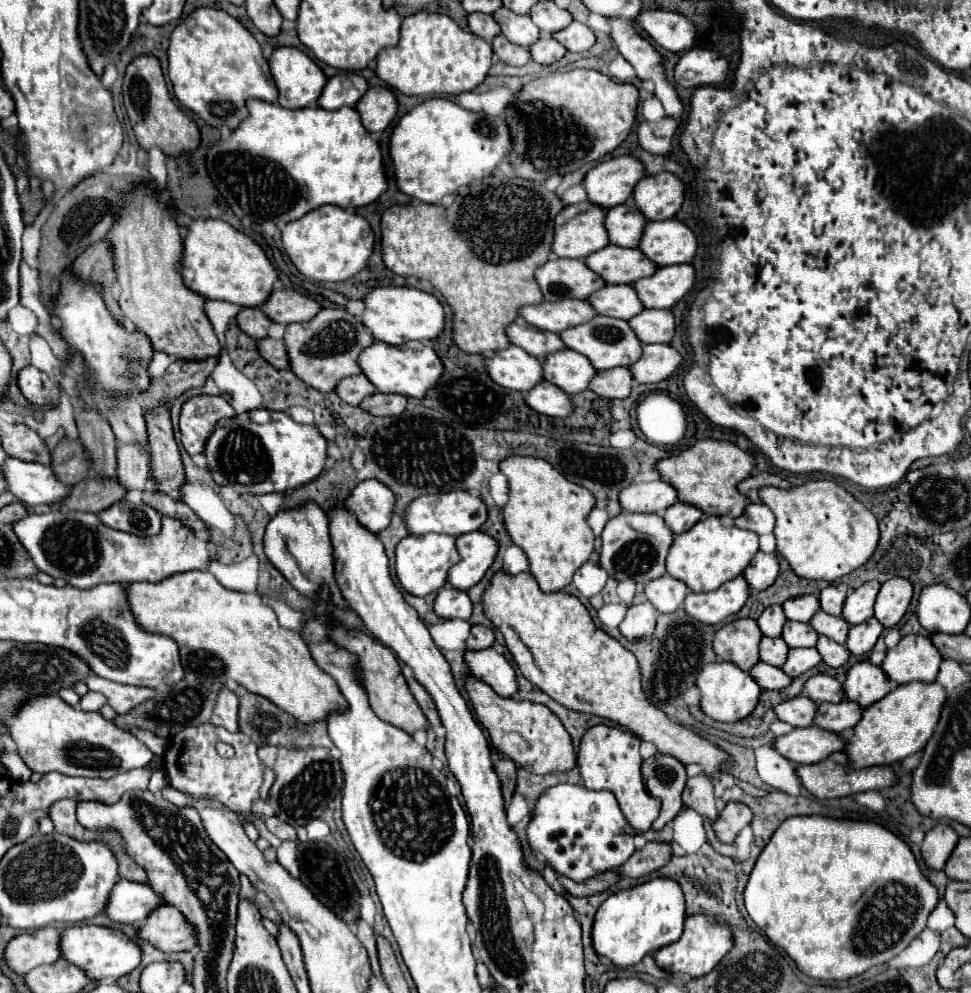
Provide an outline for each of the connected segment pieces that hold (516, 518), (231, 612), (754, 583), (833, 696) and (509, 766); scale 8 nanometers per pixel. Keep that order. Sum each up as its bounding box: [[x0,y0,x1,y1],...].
[[499,455,595,591],[125,571,345,723],[743,553,779,591],[803,675,845,705],[495,759,517,809]]

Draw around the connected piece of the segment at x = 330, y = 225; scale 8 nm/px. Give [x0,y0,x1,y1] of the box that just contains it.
[283,205,375,281]

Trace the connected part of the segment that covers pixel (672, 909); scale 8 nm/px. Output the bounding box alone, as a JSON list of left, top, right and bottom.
[591,879,685,967]

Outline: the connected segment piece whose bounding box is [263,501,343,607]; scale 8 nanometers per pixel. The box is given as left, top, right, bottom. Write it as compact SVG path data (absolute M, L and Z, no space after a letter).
M307 501L295 509L279 511L267 523L265 537L263 537L263 549L265 549L267 559L285 575L285 579L291 581L291 585L301 595L313 598L317 595L317 591L326 584L331 587L331 601L339 607L343 605L343 597L341 593L337 593L335 583L334 561L331 557L333 551L329 545L329 519L315 501Z

